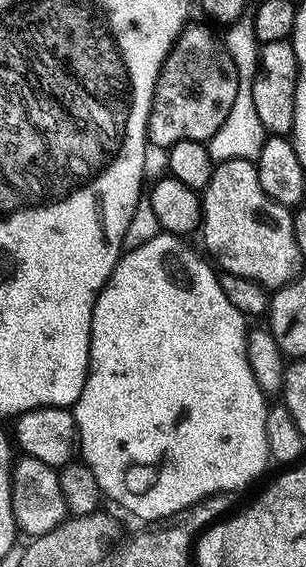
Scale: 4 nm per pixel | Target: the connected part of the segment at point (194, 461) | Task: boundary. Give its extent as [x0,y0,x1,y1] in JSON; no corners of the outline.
[71,232,271,523]

